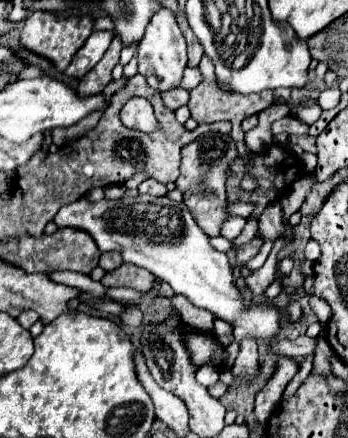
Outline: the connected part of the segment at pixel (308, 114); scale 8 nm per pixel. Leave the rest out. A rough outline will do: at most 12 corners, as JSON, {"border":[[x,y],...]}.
{"border":[[319,106],[293,112],[299,120],[313,124],[321,116]]}

